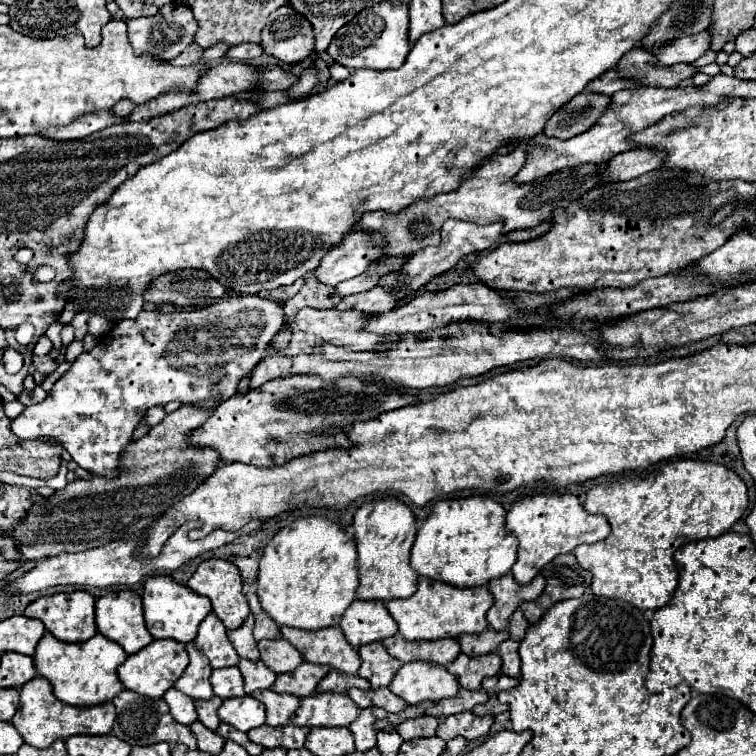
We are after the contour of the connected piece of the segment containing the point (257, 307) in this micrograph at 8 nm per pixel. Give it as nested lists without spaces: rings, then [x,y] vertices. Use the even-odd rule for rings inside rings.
[[[236,296],[206,308],[174,310],[166,314],[142,310],[136,320],[120,320],[112,334],[102,338],[90,352],[82,352],[70,370],[54,384],[44,402],[24,408],[24,412],[12,420],[12,432],[24,440],[36,436],[56,438],[80,468],[90,474],[114,478],[118,474],[120,452],[130,442],[134,428],[140,424],[148,408],[178,400],[182,404],[194,404],[200,410],[210,410],[218,404],[218,394],[222,400],[226,396],[230,398],[242,376],[262,360],[270,340],[282,324],[282,304],[260,296]]]

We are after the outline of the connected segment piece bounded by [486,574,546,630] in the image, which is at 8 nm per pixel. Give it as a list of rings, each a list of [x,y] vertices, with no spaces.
[[[508,574],[496,580],[488,582],[488,590],[494,596],[494,604],[486,614],[486,620],[490,624],[492,630],[506,630],[508,620],[512,616],[512,612],[528,600],[536,600],[540,596],[540,592],[544,590],[544,576],[536,576],[530,584],[522,586],[516,584],[516,580]]]

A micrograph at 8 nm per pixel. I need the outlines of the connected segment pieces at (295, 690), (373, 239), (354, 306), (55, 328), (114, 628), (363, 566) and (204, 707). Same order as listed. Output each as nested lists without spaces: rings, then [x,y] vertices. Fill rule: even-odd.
[[[302,662],[294,672],[280,674],[272,686],[274,692],[294,694],[298,698],[306,698],[316,694],[318,682],[328,674],[328,666],[318,666],[310,662]]]
[[[364,232],[346,234],[340,244],[332,246],[326,252],[318,268],[314,270],[314,276],[320,284],[326,286],[336,286],[342,280],[350,280],[362,274],[372,260],[384,258],[380,246],[382,246],[382,236],[364,234]]]
[[[372,288],[368,292],[352,294],[342,300],[342,308],[346,310],[360,310],[364,314],[380,314],[392,310],[398,300],[406,298],[406,292],[400,292],[398,296],[392,296],[390,292],[384,292],[384,288]]]
[[[56,321],[54,324],[50,325],[47,329],[45,335],[51,340],[55,349],[60,349],[62,346],[61,331],[64,325]]]
[[[132,590],[108,592],[96,600],[96,626],[102,636],[118,642],[126,654],[136,654],[154,642],[144,624],[140,594]]]
[[[396,498],[372,500],[354,514],[354,542],[358,552],[358,600],[388,602],[408,598],[418,588],[418,574],[410,568],[410,548],[416,538],[416,520],[412,510]]]
[[[214,696],[212,700],[198,700],[198,702],[196,702],[198,720],[200,720],[206,728],[210,728],[210,730],[216,730],[218,724],[220,724],[220,718],[218,718],[218,714],[216,714],[216,710],[220,708],[220,704],[222,704],[222,698],[218,698],[218,696]]]

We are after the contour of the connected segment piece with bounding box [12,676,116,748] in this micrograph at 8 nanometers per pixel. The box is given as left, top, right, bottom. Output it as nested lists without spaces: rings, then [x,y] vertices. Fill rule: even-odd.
[[[36,676],[20,688],[20,708],[14,714],[12,724],[20,732],[26,744],[36,748],[48,748],[54,740],[66,740],[74,734],[108,734],[112,730],[114,718],[116,718],[116,708],[112,702],[90,708],[68,706],[54,696],[52,684],[46,678]]]

